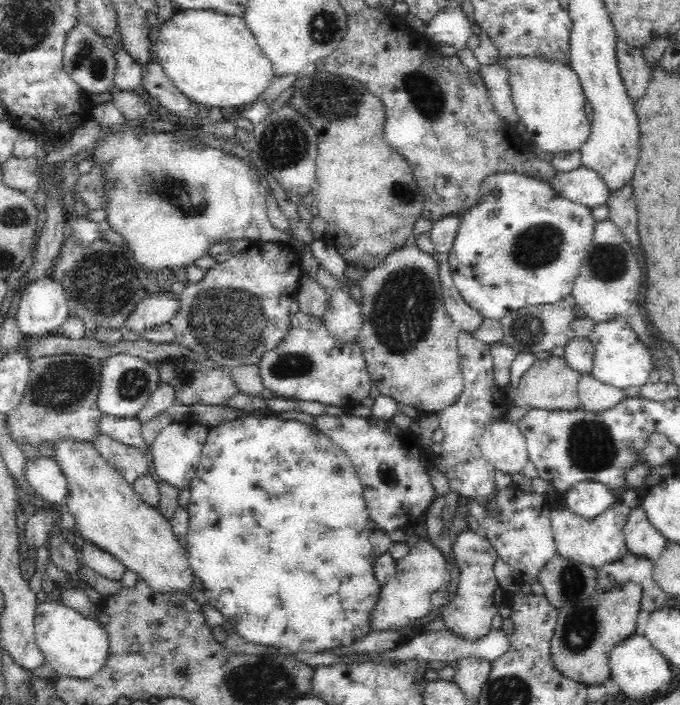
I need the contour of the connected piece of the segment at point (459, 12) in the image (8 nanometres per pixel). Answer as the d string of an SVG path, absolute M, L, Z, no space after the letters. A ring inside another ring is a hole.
M462 5L446 6L429 22L424 34L434 45L452 46L457 54L467 48L467 42L473 35L471 27Z

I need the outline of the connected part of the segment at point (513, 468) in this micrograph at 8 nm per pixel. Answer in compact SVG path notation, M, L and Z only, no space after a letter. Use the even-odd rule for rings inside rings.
M504 418L486 427L479 438L479 447L496 472L506 473L509 477L522 472L529 460L525 436L517 423Z

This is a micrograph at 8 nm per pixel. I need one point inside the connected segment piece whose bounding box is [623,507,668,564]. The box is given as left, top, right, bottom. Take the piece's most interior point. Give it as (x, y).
(642, 538)

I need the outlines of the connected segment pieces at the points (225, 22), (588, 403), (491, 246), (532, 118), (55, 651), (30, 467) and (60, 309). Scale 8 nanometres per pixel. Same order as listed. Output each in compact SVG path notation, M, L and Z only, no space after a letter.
M216 11L175 12L172 20L154 31L153 53L167 78L198 106L242 109L252 105L274 78L272 64L260 50L242 17Z
M583 373L579 378L577 393L581 406L588 411L604 411L624 398L624 389L602 383L591 373Z
M499 173L496 175L490 175L480 188L480 199L474 206L468 208L460 214L461 221L455 236L453 246L448 252L448 262L451 268L451 275L454 281L454 286L460 291L460 295L468 306L476 309L483 317L491 318L492 320L502 320L504 316L514 311L519 311L521 308L554 304L571 295L571 290L578 276L579 268L586 255L587 248L592 244L594 236L595 224L594 217L592 217L592 211L590 208L571 200L566 200L563 196L553 192L549 188L548 181L529 174L517 174L517 173Z
M500 54L498 64L506 67L510 73L511 100L540 155L553 156L580 151L590 136L591 123L584 109L585 95L573 69L540 59L526 61L513 57L504 60Z
M50 599L37 604L33 619L37 646L43 652L45 662L55 670L56 677L87 679L100 670L109 641L108 633L99 622L82 616L73 606Z
M42 454L37 459L26 458L23 478L44 502L66 504L67 484L54 459Z
M46 276L24 288L15 320L20 333L37 339L58 333L68 317L68 299L62 285Z

